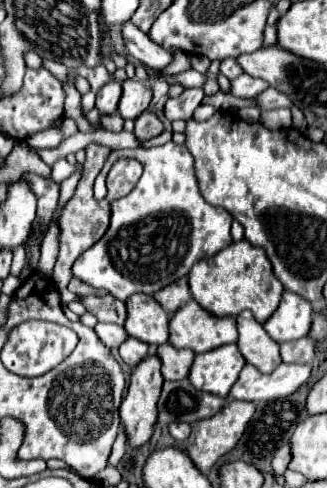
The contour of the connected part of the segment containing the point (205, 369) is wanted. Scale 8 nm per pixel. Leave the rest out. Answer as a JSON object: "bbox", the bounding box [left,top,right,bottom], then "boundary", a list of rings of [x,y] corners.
{"bbox":[189,344,245,398],"boundary":[[[225,344],[205,354],[197,354],[189,372],[189,380],[197,390],[227,398],[239,372],[245,366],[237,344]]]}

